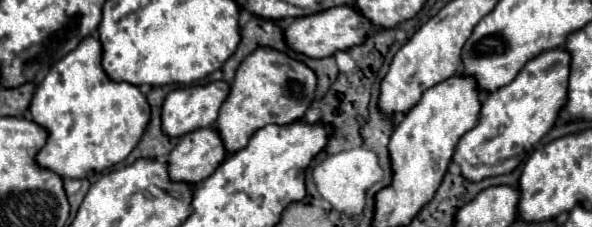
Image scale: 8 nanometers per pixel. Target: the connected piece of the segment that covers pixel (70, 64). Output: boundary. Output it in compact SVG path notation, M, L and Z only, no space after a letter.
M88 36L78 44L76 50L66 54L56 66L50 68L44 82L36 88L34 98L30 102L30 114L36 124L40 124L48 132L48 140L44 148L36 154L36 164L44 170L52 170L60 178L86 178L92 172L100 174L102 170L122 162L134 146L140 142L146 124L150 120L150 106L146 98L140 94L140 90L134 84L128 82L112 82L102 66L102 46L96 38Z

